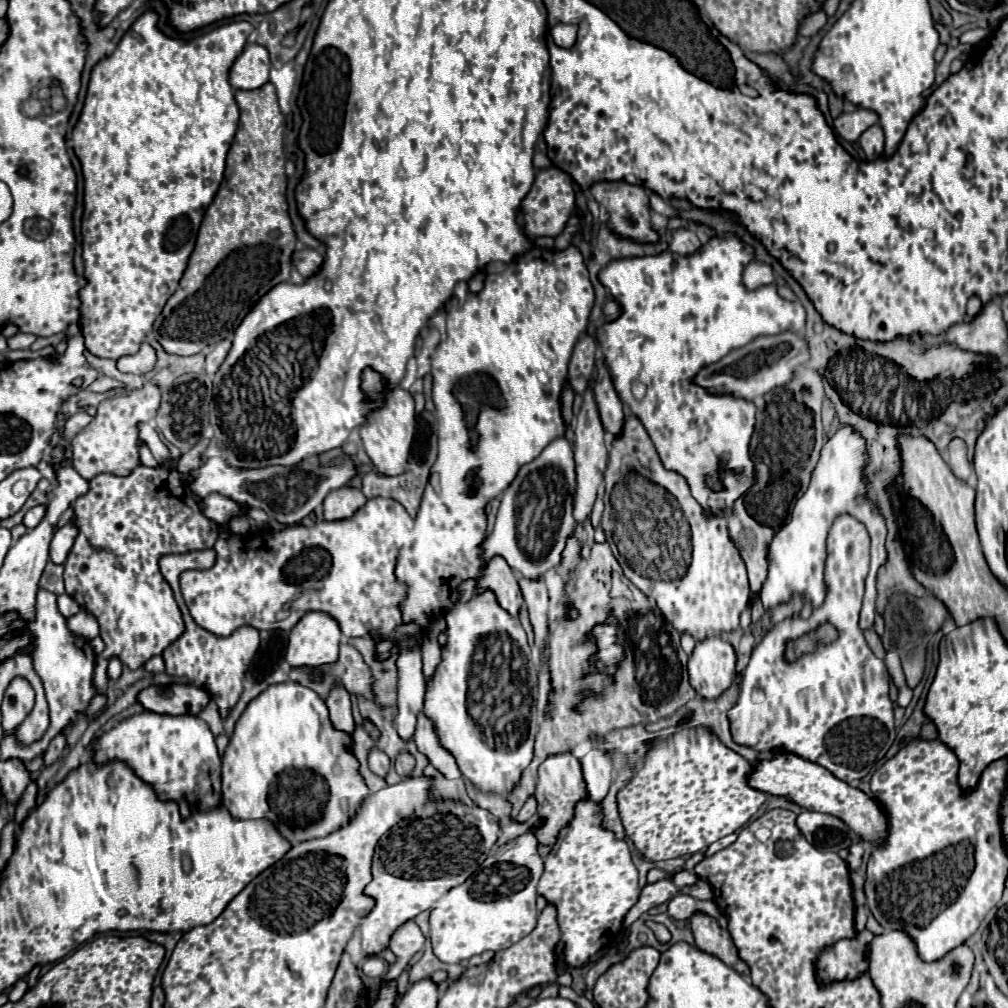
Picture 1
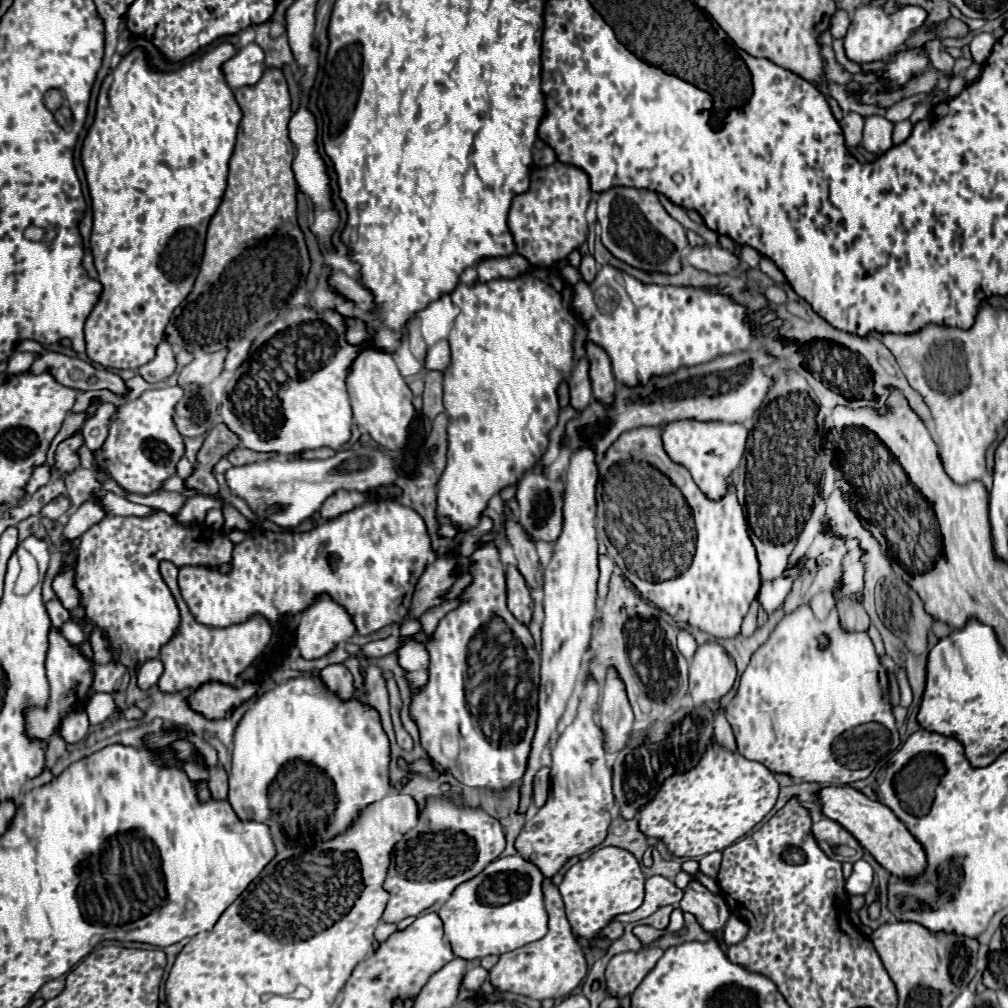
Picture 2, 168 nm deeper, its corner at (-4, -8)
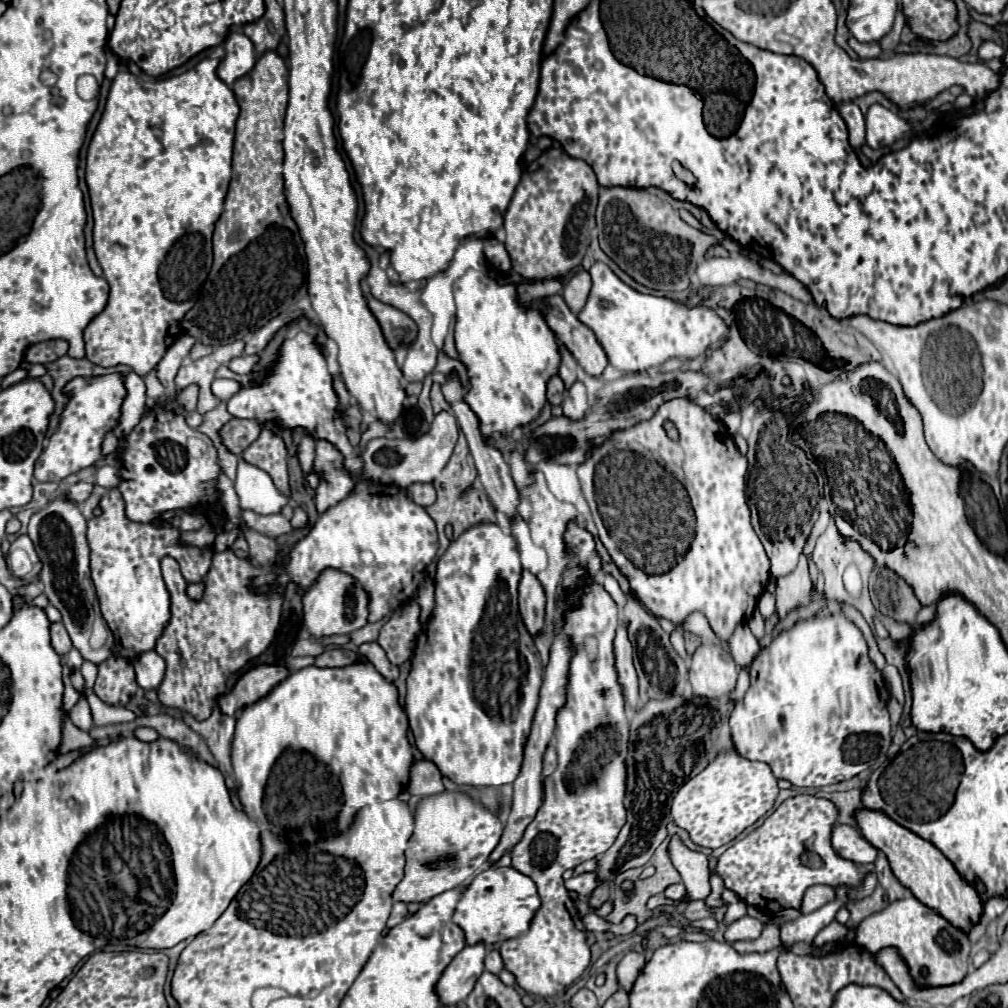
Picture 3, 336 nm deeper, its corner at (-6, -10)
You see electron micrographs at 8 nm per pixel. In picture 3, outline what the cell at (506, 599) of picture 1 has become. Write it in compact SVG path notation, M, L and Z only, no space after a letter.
M524 569L518 585L518 609L530 635L540 633L544 625L544 605L546 605L546 597L542 585L530 571Z

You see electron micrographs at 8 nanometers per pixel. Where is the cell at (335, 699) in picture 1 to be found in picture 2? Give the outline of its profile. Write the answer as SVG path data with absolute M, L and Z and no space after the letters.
M336 663L336 665L328 665L320 671L322 681L328 685L328 689L332 689L334 693L338 693L342 699L350 699L354 693L352 687L352 673L346 669L346 665Z

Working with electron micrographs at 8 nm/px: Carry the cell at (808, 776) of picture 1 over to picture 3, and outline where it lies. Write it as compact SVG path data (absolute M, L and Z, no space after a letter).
M860 807L854 811L854 819L858 823L858 831L862 833L862 837L888 857L888 863L896 879L906 889L910 889L924 905L936 909L946 919L950 919L954 927L964 931L968 931L978 921L978 917L982 915L982 901L976 889L958 875L954 865L932 843L918 837L910 829L898 825L884 811Z

